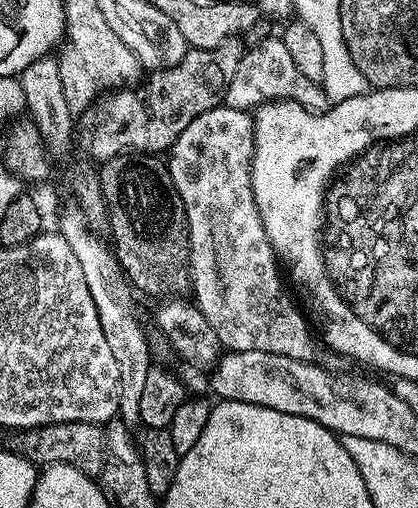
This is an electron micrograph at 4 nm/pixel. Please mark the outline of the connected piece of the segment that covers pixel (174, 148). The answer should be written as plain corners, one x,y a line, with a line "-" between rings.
220,104
209,112
201,112
177,136
166,155
171,189
179,195
183,215
187,217
189,290
192,295
195,293
195,307
209,322
209,328
217,332
220,347
228,351
273,352
310,362
316,357
316,335
304,311
295,307
283,287
284,275
265,236
251,191
254,145
252,115

